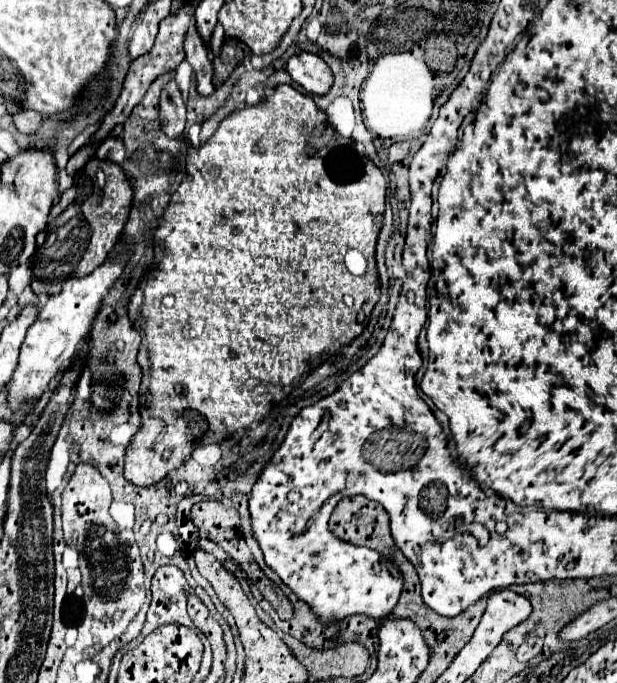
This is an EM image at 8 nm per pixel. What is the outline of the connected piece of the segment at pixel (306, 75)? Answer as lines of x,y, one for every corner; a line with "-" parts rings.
299,53
289,59
287,73
295,83
299,83
307,93
327,95
333,85
333,73
329,65
313,53

